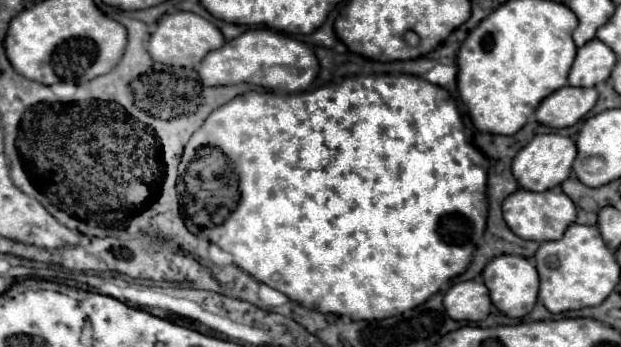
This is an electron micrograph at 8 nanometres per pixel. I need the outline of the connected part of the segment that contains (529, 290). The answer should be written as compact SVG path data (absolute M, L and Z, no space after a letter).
M502 254L502 256L492 258L482 270L482 278L484 278L486 288L490 290L492 304L498 310L502 310L506 316L520 318L520 316L526 316L534 308L536 296L538 296L538 272L524 256Z

